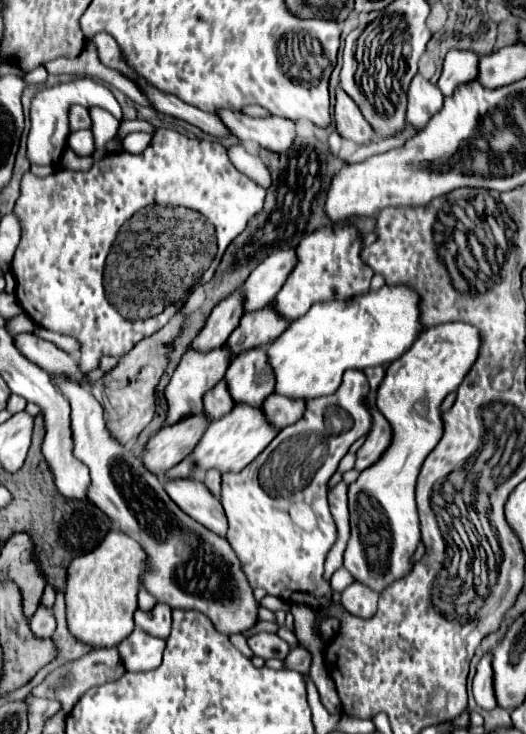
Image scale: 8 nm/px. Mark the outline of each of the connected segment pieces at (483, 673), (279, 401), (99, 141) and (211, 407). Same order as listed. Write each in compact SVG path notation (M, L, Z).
M484 655L482 661L478 663L478 671L476 671L476 677L474 677L474 683L472 683L472 689L474 689L474 699L478 703L478 707L486 709L486 711L492 711L496 707L496 699L494 699L494 693L492 693L492 655Z
M270 395L264 403L262 403L262 413L268 419L268 423L272 427L284 429L292 423L296 423L296 419L300 419L300 415L304 413L306 403L304 401L294 401L282 395Z
M90 107L90 119L92 119L92 135L94 135L94 143L96 143L96 151L94 151L94 159L100 159L106 153L106 143L116 135L120 121L114 119L108 111L100 109L100 107Z
M220 381L212 391L204 395L204 417L206 419L216 421L228 411L232 411L232 407L234 407L234 401L228 395L228 387L224 381Z

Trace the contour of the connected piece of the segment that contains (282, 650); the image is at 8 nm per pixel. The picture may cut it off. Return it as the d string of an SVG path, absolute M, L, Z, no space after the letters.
M256 633L252 637L248 637L248 645L252 649L254 655L262 657L262 659L284 659L284 655L288 655L290 647L284 639L280 639L276 633Z

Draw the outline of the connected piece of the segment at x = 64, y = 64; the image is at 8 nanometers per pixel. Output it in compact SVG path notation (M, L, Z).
M86 39L84 49L78 57L60 57L60 59L52 59L48 63L44 63L48 73L52 75L60 75L60 73L68 73L68 75L84 75L84 77L94 77L100 79L116 89L120 89L124 95L128 95L134 103L150 107L152 103L148 99L148 95L144 93L144 89L140 89L140 85L136 85L136 81L132 81L130 77L126 77L124 73L106 67L100 57L98 57L98 49L92 43L92 39Z

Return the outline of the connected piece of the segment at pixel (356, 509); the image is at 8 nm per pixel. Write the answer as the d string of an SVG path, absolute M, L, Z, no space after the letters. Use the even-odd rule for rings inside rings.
M442 323L430 327L418 335L414 345L386 371L384 381L376 391L376 409L388 419L392 427L392 441L388 449L380 455L380 459L360 471L358 479L348 485L348 511L350 511L350 539L344 551L344 567L354 575L356 581L374 587L380 593L388 583L404 577L410 569L410 557L420 543L420 523L418 511L414 501L414 487L418 471L428 457L428 453L436 447L442 437L442 419L440 419L440 405L450 391L456 391L462 383L464 375L470 371L472 363L476 361L480 347L478 329L466 323Z

